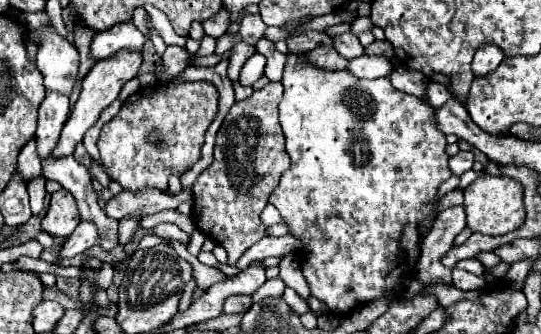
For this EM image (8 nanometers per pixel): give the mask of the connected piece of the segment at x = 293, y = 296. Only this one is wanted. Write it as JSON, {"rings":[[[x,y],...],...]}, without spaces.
{"rings":[[[286,287],[283,297],[291,309],[299,316],[310,309],[307,301],[303,300],[292,288]]]}

